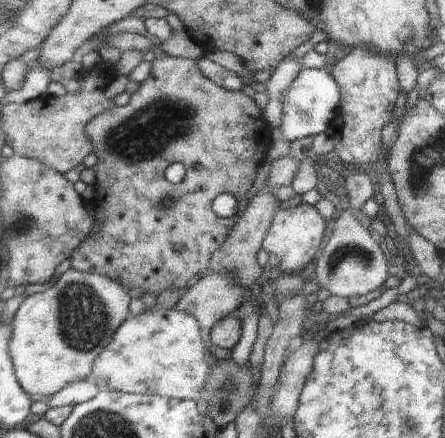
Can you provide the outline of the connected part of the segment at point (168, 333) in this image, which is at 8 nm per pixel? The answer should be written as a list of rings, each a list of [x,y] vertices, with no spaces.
[[[155,305],[145,313],[132,315],[116,330],[102,349],[91,378],[99,391],[121,391],[134,395],[156,395],[176,400],[196,400],[208,383],[212,363],[206,361],[201,326],[189,313]]]

